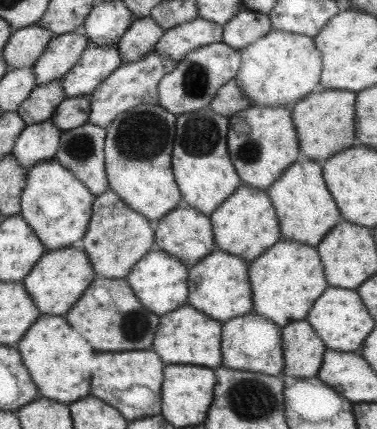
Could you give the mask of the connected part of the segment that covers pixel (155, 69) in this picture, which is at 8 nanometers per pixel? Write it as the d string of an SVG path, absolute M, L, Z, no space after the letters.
M150 52L142 58L131 61L130 63L122 63L118 69L106 76L92 94L88 95L89 114L87 122L94 124L96 127L107 128L111 121L116 119L117 115L132 109L138 104L157 105L157 86L158 81L163 75L170 73L177 62L170 58L162 57L157 52Z

